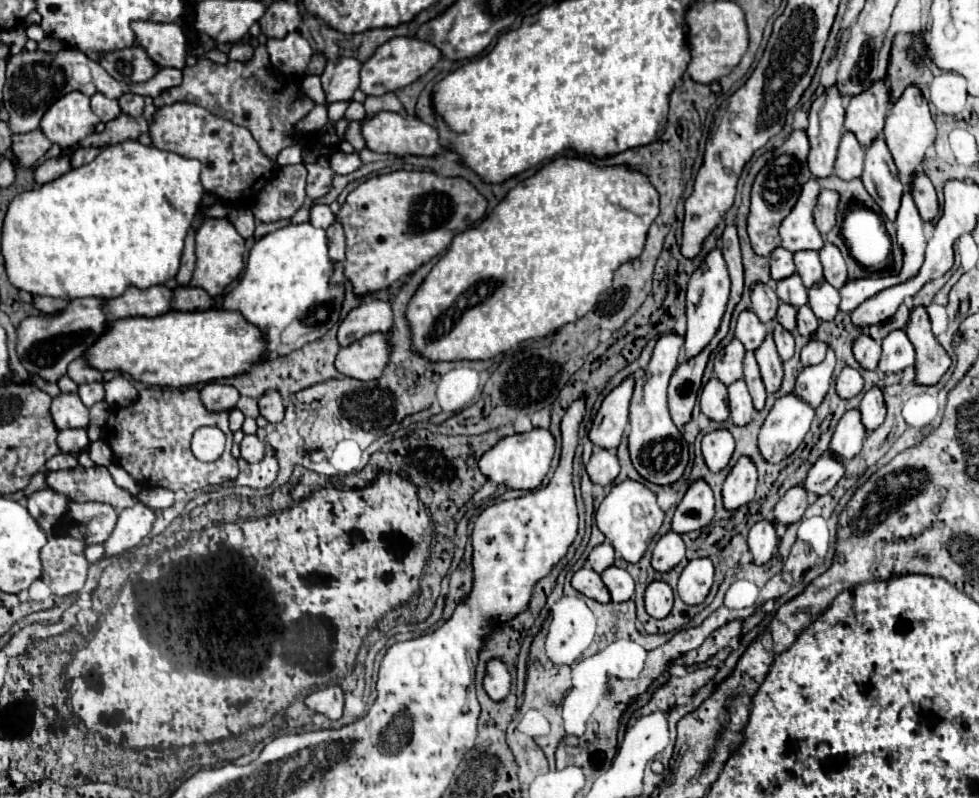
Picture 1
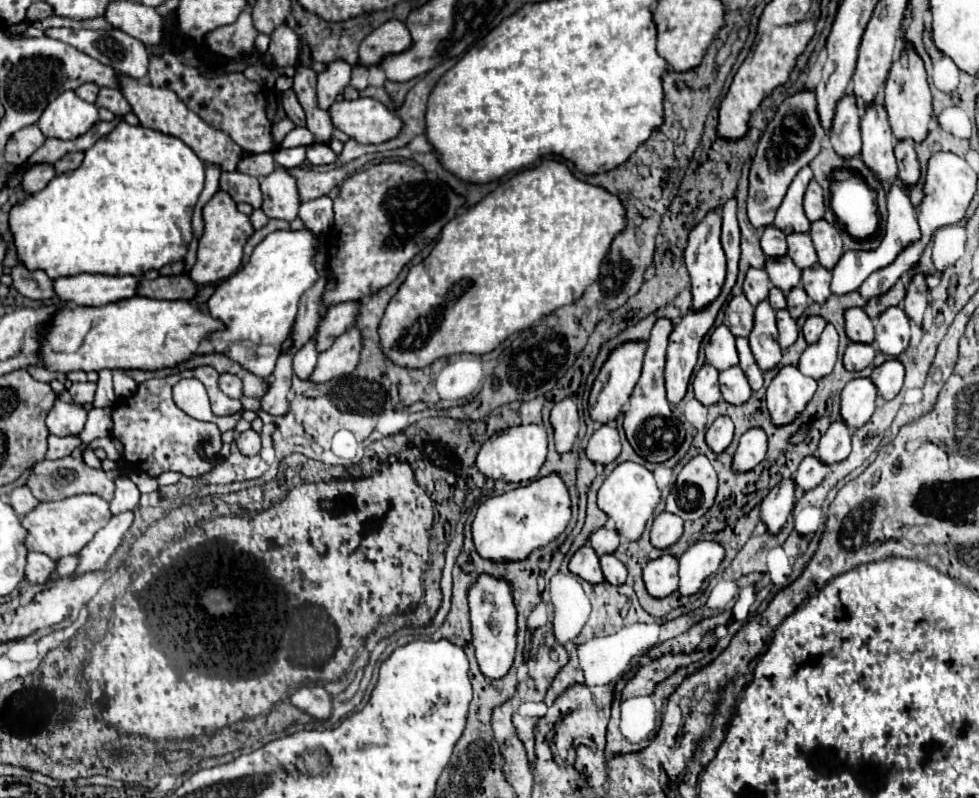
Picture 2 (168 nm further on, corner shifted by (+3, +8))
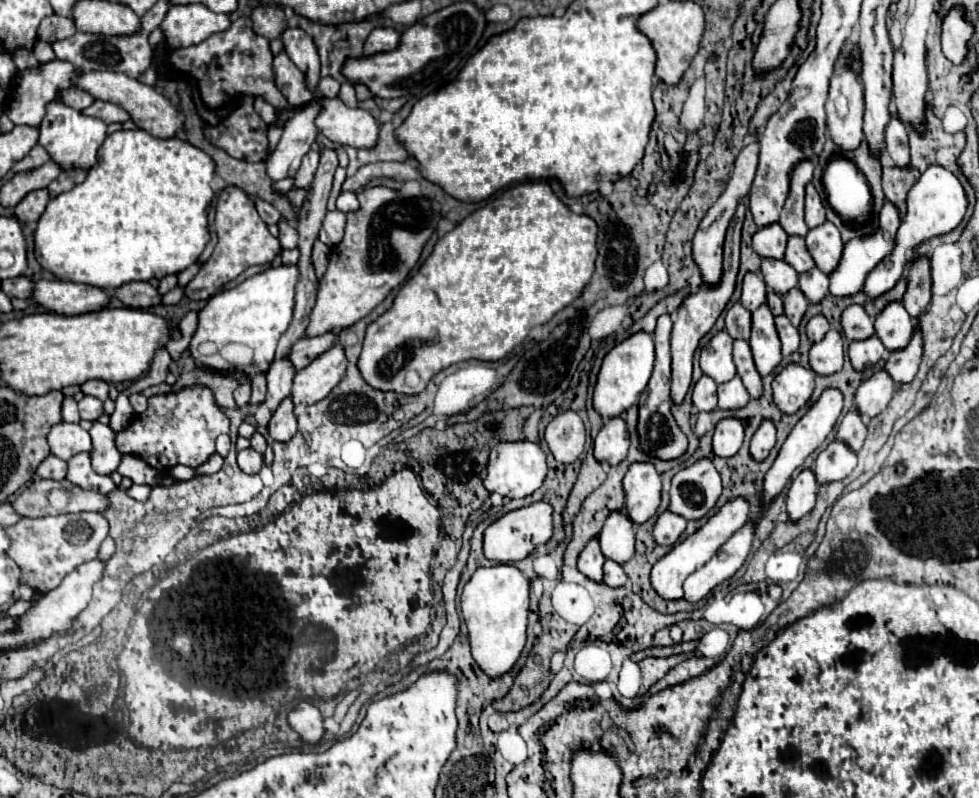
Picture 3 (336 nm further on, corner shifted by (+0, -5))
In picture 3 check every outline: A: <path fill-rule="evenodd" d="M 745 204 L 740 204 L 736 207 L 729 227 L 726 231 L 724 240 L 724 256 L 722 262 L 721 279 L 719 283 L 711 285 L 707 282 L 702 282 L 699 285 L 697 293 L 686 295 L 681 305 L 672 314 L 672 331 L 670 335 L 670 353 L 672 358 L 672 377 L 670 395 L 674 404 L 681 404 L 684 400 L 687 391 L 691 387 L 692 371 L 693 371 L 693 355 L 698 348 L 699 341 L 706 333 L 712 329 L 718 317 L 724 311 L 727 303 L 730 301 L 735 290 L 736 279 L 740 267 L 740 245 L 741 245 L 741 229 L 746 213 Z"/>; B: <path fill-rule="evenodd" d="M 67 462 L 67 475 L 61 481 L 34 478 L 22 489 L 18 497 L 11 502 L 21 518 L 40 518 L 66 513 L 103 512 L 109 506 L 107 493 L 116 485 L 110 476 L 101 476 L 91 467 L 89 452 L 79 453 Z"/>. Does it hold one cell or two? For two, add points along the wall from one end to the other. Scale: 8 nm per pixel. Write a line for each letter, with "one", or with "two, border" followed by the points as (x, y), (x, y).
A: one
B: two, border (64, 479), (66, 478), (82, 488), (101, 492), (106, 496)

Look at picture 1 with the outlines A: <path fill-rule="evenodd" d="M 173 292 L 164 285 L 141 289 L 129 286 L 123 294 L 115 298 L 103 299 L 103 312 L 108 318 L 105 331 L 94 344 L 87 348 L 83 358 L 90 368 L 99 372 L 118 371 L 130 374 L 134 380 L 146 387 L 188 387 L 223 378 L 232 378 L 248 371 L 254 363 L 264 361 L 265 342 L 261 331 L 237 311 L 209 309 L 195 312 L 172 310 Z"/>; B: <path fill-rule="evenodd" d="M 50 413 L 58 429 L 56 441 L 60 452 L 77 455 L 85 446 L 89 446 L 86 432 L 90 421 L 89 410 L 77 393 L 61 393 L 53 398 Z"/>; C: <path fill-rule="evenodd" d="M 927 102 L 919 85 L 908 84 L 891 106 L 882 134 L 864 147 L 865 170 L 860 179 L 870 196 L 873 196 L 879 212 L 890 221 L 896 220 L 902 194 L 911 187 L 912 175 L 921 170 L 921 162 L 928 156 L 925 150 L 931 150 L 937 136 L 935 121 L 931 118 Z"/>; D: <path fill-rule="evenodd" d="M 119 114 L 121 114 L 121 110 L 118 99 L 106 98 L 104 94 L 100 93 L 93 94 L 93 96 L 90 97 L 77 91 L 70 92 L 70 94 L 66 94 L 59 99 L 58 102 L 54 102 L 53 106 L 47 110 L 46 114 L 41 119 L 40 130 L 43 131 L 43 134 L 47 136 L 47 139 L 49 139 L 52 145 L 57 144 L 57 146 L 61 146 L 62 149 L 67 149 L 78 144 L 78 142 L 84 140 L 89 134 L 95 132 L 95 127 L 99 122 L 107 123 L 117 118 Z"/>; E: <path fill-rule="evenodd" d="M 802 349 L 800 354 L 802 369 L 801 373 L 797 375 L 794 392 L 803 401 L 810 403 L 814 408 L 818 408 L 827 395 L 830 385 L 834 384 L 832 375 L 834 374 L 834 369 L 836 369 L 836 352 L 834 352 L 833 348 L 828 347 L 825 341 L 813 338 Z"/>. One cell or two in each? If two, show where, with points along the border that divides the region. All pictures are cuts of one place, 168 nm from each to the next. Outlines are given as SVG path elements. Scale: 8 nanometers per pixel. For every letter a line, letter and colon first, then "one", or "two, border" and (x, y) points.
A: two, border (171, 309), (154, 316), (133, 315), (108, 319)
B: two, border (85, 429), (66, 428), (58, 431)
C: two, border (883, 134), (884, 142), (890, 151), (898, 172), (898, 178), (906, 187)
D: two, border (90, 97), (90, 109), (101, 121)
E: two, border (828, 347), (824, 357), (818, 363), (802, 367)

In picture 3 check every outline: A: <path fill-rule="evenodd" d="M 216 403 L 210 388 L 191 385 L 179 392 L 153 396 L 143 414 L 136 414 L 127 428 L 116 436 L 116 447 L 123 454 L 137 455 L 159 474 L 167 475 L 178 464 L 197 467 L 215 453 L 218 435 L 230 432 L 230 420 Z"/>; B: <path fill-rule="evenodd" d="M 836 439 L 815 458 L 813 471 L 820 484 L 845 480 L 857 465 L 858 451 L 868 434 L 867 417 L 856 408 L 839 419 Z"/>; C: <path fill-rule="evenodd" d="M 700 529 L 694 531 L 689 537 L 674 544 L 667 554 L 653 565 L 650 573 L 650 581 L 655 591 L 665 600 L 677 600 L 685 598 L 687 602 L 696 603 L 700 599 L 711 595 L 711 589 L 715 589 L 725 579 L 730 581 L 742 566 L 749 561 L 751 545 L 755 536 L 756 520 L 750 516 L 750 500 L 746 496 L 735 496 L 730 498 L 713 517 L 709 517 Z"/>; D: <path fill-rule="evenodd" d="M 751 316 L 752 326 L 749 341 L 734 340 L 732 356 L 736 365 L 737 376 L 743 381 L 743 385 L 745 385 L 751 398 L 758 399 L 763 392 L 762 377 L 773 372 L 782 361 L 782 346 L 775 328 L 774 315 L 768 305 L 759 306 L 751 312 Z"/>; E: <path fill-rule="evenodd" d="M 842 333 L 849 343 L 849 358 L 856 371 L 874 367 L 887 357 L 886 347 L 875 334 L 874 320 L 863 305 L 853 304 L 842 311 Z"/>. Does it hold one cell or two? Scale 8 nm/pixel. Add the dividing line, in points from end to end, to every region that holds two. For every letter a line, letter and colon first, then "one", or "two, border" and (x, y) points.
A: one
B: two, border (836, 438), (842, 440), (855, 454)
C: two, border (750, 519), (707, 562), (684, 579), (682, 585), (684, 597)
D: two, border (748, 341), (756, 371), (761, 378)
E: two, border (874, 334), (861, 338), (848, 342)

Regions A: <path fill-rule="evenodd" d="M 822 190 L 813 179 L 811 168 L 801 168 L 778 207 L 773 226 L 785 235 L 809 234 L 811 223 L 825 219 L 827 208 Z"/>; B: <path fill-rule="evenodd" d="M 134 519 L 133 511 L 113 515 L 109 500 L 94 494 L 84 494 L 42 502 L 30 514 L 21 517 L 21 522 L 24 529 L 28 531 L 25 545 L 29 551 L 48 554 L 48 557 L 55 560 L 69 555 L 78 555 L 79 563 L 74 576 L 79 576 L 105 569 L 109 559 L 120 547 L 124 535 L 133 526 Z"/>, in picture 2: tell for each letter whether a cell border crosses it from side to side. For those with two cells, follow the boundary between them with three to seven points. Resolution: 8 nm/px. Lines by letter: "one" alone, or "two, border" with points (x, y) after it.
A: two, border (813, 179), (807, 185), (802, 201), (803, 212), (810, 223)
B: two, border (113, 515), (94, 535), (78, 554)

